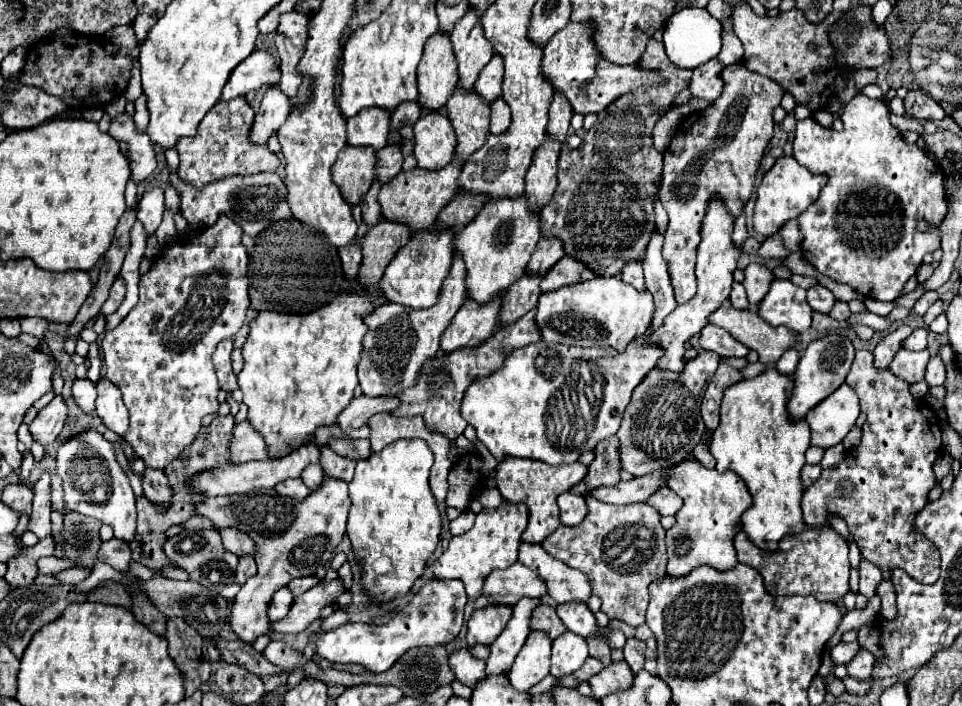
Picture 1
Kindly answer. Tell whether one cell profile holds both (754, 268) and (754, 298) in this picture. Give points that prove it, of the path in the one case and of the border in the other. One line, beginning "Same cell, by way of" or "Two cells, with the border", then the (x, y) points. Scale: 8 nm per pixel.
Same cell, by way of (752, 294)

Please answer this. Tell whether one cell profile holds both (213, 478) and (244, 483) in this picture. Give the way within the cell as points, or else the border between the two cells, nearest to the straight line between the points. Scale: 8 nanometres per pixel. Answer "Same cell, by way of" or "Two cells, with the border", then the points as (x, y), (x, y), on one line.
Same cell, by way of (229, 478)

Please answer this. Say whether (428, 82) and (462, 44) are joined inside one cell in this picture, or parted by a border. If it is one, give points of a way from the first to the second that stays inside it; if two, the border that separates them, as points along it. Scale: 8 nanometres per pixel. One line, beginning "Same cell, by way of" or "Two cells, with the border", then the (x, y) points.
Two cells, with the border (450, 34), (451, 43), (453, 44), (453, 51), (455, 51), (455, 57), (458, 61), (458, 86)

